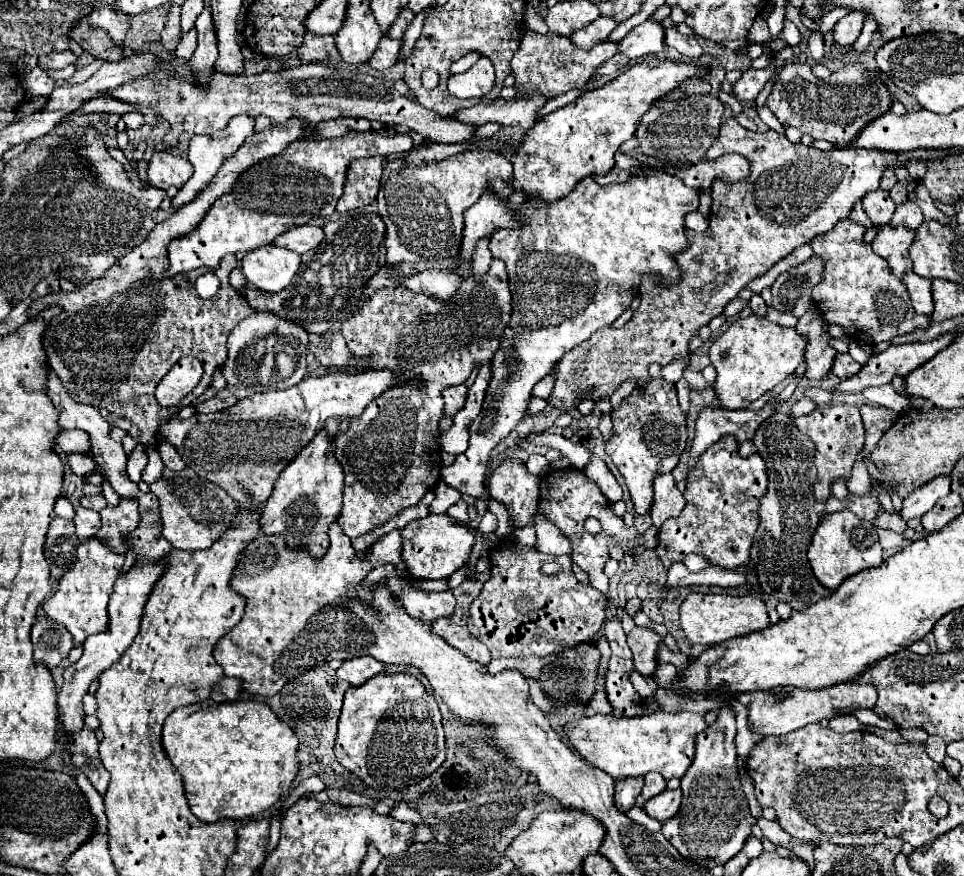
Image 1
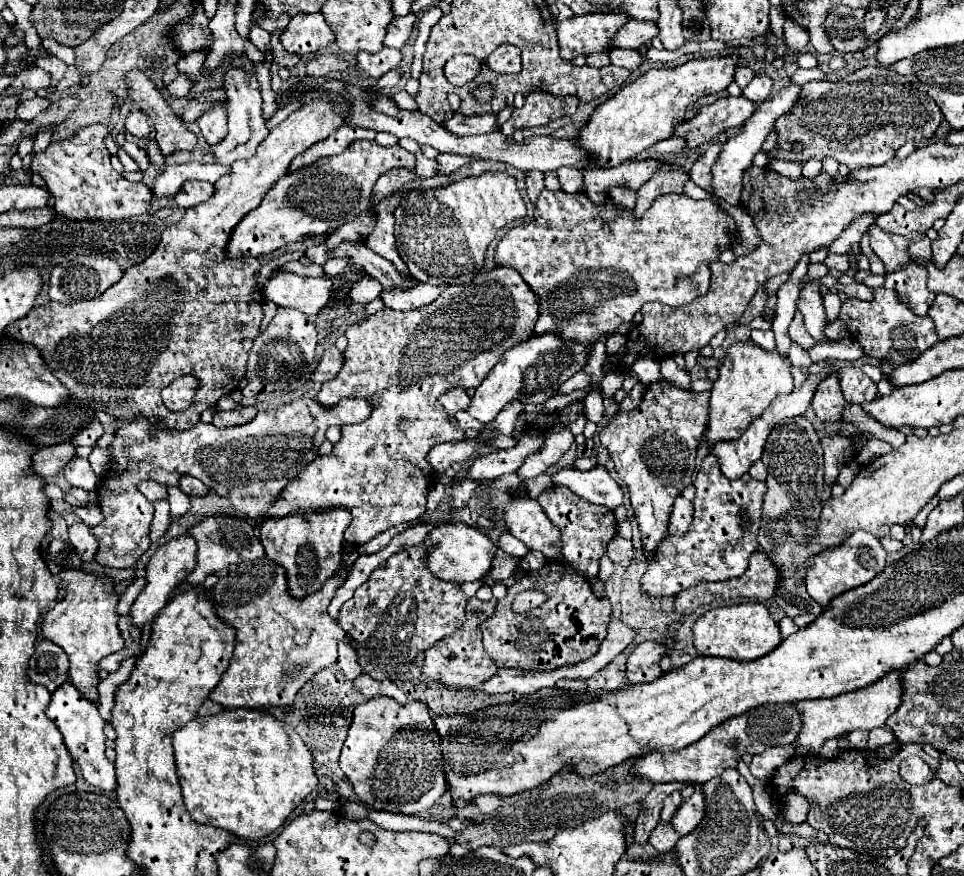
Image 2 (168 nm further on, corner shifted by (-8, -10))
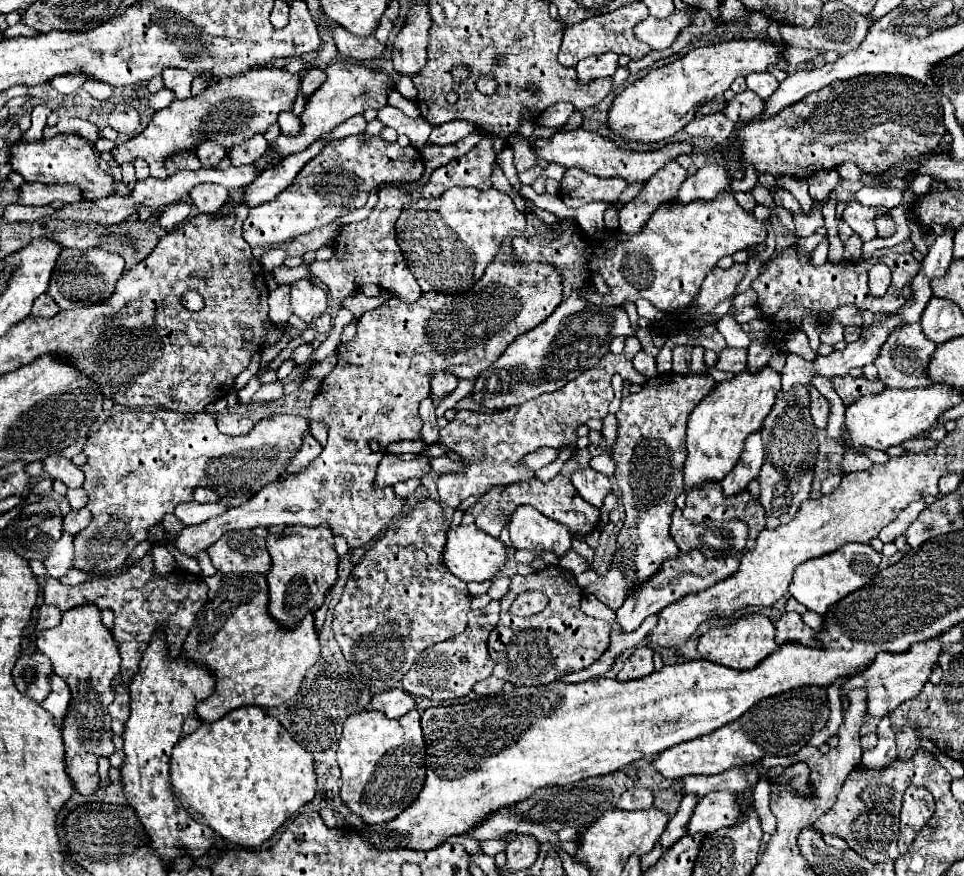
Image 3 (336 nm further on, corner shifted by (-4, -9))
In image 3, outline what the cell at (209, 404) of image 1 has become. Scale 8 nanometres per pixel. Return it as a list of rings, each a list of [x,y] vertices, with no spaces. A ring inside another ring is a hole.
[[[222,413],[218,415],[218,429],[226,435],[242,435],[254,427],[252,419],[236,415],[236,413]]]

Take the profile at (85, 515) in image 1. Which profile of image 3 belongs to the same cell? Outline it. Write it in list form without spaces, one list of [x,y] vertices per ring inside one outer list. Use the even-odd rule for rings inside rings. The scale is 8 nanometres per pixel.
[[[62,533],[58,543],[52,547],[52,555],[44,561],[48,575],[54,579],[62,579],[74,567],[74,537],[72,533]]]

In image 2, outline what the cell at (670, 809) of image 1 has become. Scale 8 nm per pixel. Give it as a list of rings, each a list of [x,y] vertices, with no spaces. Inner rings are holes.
[[[698,788],[698,790],[692,794],[692,798],[686,800],[686,802],[678,808],[678,812],[676,812],[674,818],[672,818],[672,826],[676,828],[678,834],[684,836],[684,834],[692,832],[692,830],[700,824],[702,818],[704,818],[704,792]]]

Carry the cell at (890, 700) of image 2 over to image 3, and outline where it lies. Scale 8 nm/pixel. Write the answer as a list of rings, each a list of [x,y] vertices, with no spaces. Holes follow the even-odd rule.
[[[932,639],[932,643],[916,643],[912,645],[904,655],[878,655],[872,661],[872,667],[868,667],[868,671],[862,671],[860,675],[854,675],[852,679],[848,679],[842,689],[840,689],[840,701],[842,701],[842,711],[848,711],[850,701],[848,701],[848,693],[852,689],[866,689],[868,697],[866,697],[866,715],[868,717],[878,717],[882,719],[884,715],[888,715],[890,711],[894,711],[902,701],[916,697],[924,683],[928,681],[928,675],[932,671],[932,667],[936,667],[938,663],[938,655],[940,655],[940,641]]]

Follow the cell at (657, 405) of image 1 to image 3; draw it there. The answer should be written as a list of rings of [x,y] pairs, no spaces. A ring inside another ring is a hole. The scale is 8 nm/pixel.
[[[666,373],[648,379],[640,393],[632,393],[622,399],[616,413],[618,439],[610,447],[610,457],[616,463],[614,477],[622,489],[626,521],[616,539],[612,569],[606,577],[594,577],[584,585],[586,591],[594,593],[614,611],[624,603],[628,589],[634,589],[642,579],[652,577],[664,559],[678,553],[668,529],[674,501],[684,491],[686,421],[692,409],[712,391],[714,385],[716,381],[706,375]]]

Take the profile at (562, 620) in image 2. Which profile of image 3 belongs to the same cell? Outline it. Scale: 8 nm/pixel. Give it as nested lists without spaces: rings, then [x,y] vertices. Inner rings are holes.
[[[548,565],[542,571],[532,575],[514,575],[508,593],[500,599],[502,613],[500,623],[488,637],[488,653],[494,661],[494,675],[510,681],[512,685],[542,685],[560,679],[566,673],[580,671],[590,667],[610,645],[610,625],[588,617],[580,611],[582,589],[576,583],[576,577],[560,567]],[[524,589],[540,589],[550,597],[550,609],[544,609],[538,615],[528,619],[518,619],[508,613],[514,597],[524,593]]]

